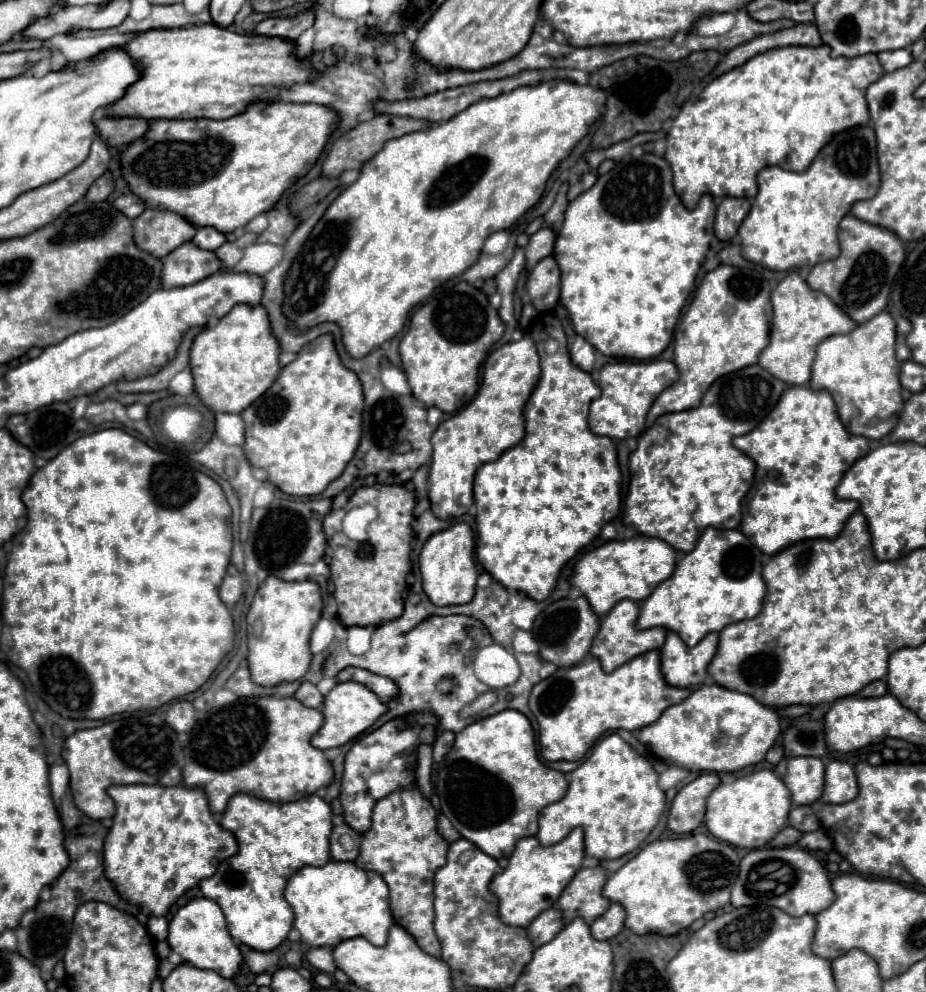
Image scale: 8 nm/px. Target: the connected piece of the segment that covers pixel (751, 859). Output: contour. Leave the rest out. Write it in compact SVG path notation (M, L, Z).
M799 846L785 848L759 848L743 856L739 866L739 876L731 890L733 906L753 906L769 904L781 908L791 916L819 914L829 904L833 904L835 892L831 890L831 880L825 866L811 856L811 852Z

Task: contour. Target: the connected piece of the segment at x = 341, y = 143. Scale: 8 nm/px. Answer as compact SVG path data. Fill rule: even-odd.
M375 114L375 118L367 120L367 122L359 122L353 130L345 132L343 136L339 136L329 154L325 156L323 160L323 166L321 166L321 176L327 176L327 178L337 178L341 176L341 172L345 170L353 170L353 168L361 168L367 160L371 160L387 140L393 140L393 138L401 138L409 132L417 132L421 128L425 128L427 122L423 120L413 120L413 118L401 118L401 116L387 116L387 114Z

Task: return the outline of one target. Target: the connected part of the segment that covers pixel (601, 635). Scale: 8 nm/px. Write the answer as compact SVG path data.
M621 600L603 620L601 620L601 628L593 640L593 648L591 654L595 658L601 660L601 666L605 672L613 672L615 668L623 666L625 662L629 662L631 658L645 654L649 650L657 650L663 646L667 630L665 628L649 628L649 630L637 630L635 622L639 616L639 604L635 604L633 600Z

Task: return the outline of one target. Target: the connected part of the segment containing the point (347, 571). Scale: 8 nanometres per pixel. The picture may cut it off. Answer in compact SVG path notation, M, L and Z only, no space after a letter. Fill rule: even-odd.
M363 486L359 488L343 510L333 510L323 520L325 536L333 548L331 560L331 580L335 584L335 600L339 604L337 616L345 626L379 626L383 622L395 620L403 614L403 590L405 576L411 568L411 522L413 522L415 496L405 486ZM373 504L379 512L377 520L369 526L369 540L355 542L349 540L341 528L339 520L347 510L355 506Z

